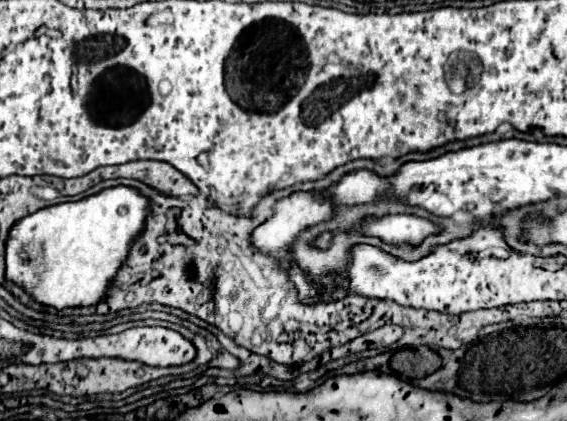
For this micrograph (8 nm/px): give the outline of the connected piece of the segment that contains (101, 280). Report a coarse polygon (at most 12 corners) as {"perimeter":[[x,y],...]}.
{"perimeter":[[111,186],[17,220],[5,278],[55,310],[107,296],[151,200]]}

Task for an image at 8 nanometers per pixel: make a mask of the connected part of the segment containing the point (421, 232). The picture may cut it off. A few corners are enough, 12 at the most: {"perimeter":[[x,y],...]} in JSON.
{"perimeter":[[397,214],[363,222],[363,232],[389,244],[421,244],[439,228]]}

